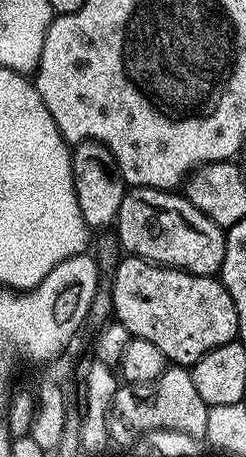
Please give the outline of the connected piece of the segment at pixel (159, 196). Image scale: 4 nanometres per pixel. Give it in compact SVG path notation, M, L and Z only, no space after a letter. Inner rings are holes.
M132 187L118 207L114 232L120 236L120 245L128 255L141 257L154 265L167 265L169 269L182 269L199 277L219 274L226 255L225 230L213 223L187 196L167 189Z

